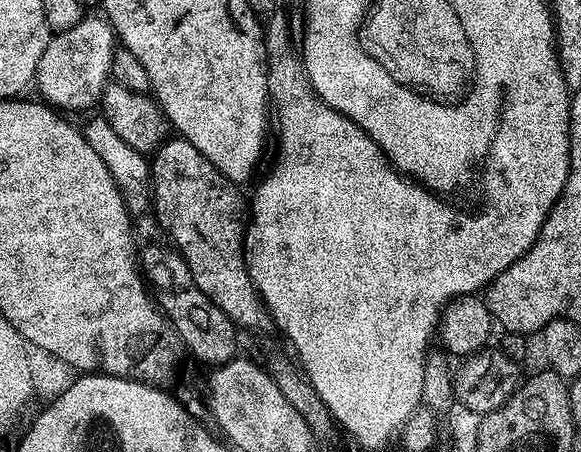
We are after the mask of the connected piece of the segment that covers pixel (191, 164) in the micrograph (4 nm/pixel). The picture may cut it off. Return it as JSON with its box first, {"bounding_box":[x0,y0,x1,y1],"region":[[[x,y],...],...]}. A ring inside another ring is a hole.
{"bounding_box":[151,136,271,332],"region":[[[180,136],[170,137],[168,140],[161,143],[155,153],[151,158],[151,202],[153,198],[153,210],[157,213],[157,218],[162,222],[163,225],[169,229],[169,234],[173,239],[171,239],[172,245],[176,247],[182,258],[184,258],[187,268],[191,272],[191,276],[195,280],[195,284],[199,284],[199,288],[207,297],[211,299],[215,305],[222,312],[227,315],[232,321],[234,326],[240,328],[242,331],[245,330],[261,330],[257,332],[265,332],[270,329],[271,319],[269,316],[269,309],[265,307],[264,300],[261,299],[261,294],[257,290],[257,286],[251,280],[249,275],[249,269],[245,263],[245,236],[243,233],[243,218],[241,222],[241,213],[246,213],[247,202],[241,199],[241,194],[236,185],[230,182],[229,179],[224,178],[218,170],[215,168],[215,164],[211,164],[211,160],[207,160],[207,156],[203,156],[203,152],[199,152],[199,148],[195,148],[195,144],[191,144],[185,138]]]}

